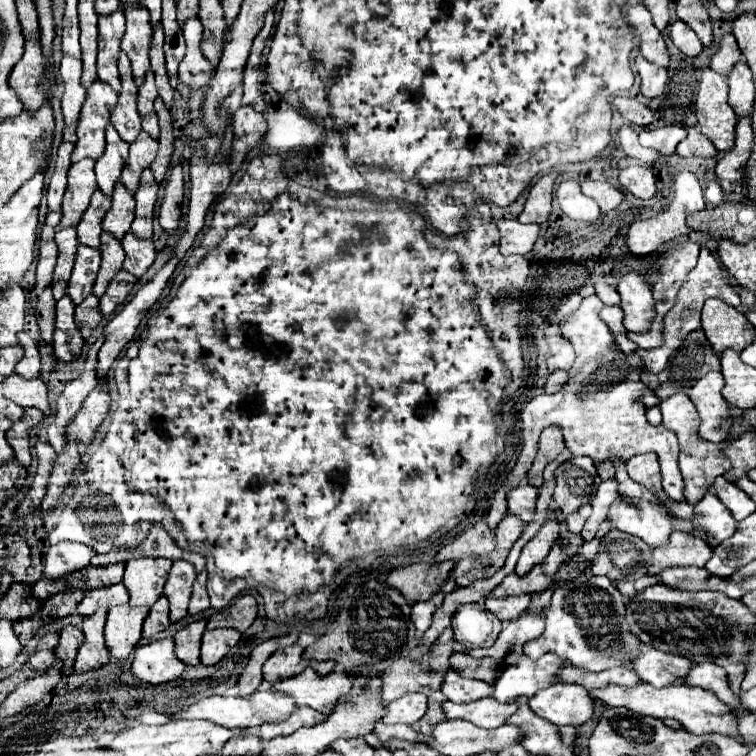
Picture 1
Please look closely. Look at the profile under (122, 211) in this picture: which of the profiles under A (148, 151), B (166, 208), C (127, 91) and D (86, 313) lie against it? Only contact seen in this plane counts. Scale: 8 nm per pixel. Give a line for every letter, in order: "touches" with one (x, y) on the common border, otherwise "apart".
A: touches (125, 187)
B: apart
C: apart
D: apart

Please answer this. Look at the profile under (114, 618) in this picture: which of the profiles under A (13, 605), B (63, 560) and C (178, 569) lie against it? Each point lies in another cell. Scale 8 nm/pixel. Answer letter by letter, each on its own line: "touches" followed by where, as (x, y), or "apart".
A: apart
B: apart
C: apart

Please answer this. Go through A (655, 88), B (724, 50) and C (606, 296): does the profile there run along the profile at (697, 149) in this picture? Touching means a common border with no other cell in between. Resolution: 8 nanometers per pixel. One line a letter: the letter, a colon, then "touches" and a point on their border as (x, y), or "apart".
A: apart
B: apart
C: apart

